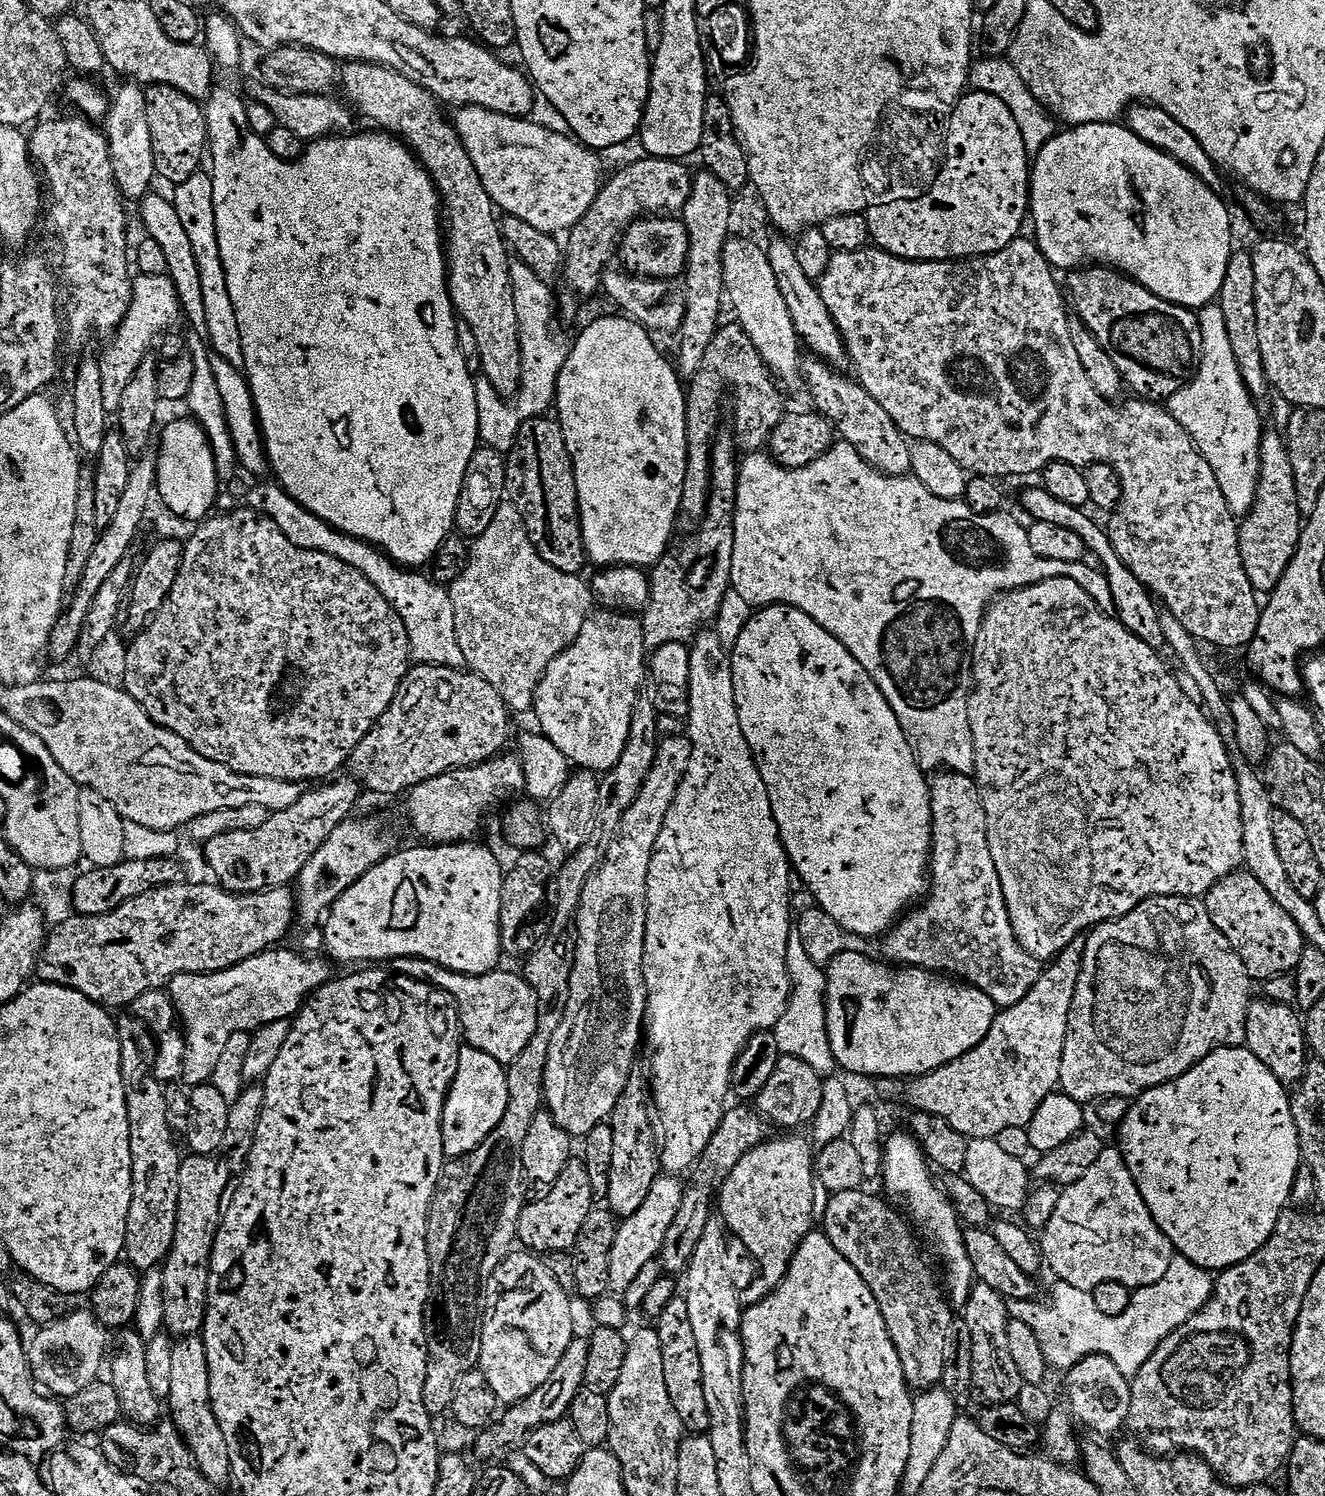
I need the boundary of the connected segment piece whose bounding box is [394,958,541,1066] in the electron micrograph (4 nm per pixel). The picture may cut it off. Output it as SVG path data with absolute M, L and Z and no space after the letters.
M397 960L395 971L410 980L421 980L423 984L449 992L456 999L456 1006L466 1017L466 1040L475 1051L490 1054L500 1064L511 1066L519 1056L537 1039L540 1028L540 1000L535 988L523 975L497 970L484 976L467 976L452 972L448 968L429 960Z

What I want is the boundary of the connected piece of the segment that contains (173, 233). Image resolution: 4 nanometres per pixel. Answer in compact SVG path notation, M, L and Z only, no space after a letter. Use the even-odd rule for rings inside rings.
M148 194L139 201L140 220L144 223L147 239L158 242L158 247L166 258L166 273L174 287L176 287L176 297L180 300L180 307L183 315L188 316L188 324L192 327L192 332L200 338L207 337L208 331L204 325L206 309L202 298L202 278L198 275L198 258L194 258L194 246L190 246L190 238L186 235L186 229L178 218L178 210L173 206L171 199L167 195L154 196Z

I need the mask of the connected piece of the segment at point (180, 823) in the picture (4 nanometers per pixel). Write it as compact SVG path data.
M100 678L83 679L29 691L32 693L28 696L28 708L23 698L16 696L10 712L16 723L23 724L26 730L46 742L46 750L54 754L54 762L58 762L58 766L62 766L81 789L106 798L106 802L110 802L125 821L140 822L142 826L158 832L175 833L176 828L187 829L198 818L208 814L244 806L260 806L269 814L288 810L306 792L299 781L240 775L210 758L202 758L202 754L178 738L178 734L165 732L162 725L142 718L144 708L123 687L103 684Z

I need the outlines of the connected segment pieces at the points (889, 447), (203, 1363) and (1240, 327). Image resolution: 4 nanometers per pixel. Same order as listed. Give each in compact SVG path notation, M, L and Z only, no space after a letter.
M808 358L802 364L802 380L808 383L815 411L831 420L843 443L851 444L867 464L885 476L904 478L912 471L912 444L909 437L882 410L882 406L851 375L843 376L833 365L819 359Z
M181 1339L172 1348L170 1358L170 1394L166 1398L166 1404L172 1407L176 1415L175 1427L179 1429L185 1443L196 1456L201 1472L209 1478L224 1476L232 1468L232 1460L228 1457L228 1444L224 1441L224 1432L212 1413L208 1404L208 1395L212 1392L212 1380L208 1377L208 1356L204 1348L199 1344L200 1340Z
M1233 251L1226 268L1226 278L1222 282L1222 290L1218 303L1226 318L1226 330L1230 334L1230 346L1238 362L1240 373L1253 397L1261 398L1270 392L1268 371L1262 362L1262 346L1258 343L1258 306L1256 305L1256 283L1254 282L1254 262L1251 251Z

